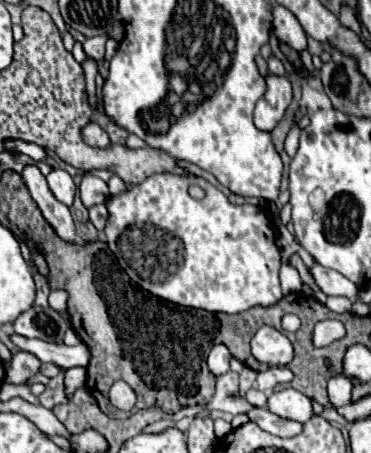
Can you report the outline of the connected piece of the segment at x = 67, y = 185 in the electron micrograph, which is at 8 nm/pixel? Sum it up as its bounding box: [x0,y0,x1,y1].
[48,168,76,208]

